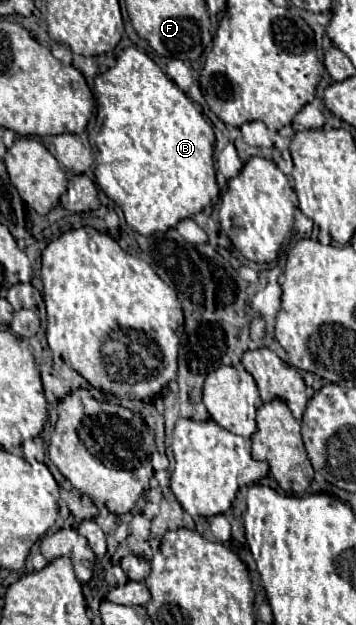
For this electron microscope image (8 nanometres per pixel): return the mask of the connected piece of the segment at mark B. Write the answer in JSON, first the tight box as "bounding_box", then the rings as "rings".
{"bounding_box":[89,47,219,235],"rings":[[[127,47],[117,59],[117,65],[95,79],[95,93],[97,123],[95,133],[89,133],[90,144],[97,152],[95,182],[123,209],[127,225],[141,235],[153,235],[203,211],[211,203],[211,197],[219,193],[213,167],[215,135],[193,101],[155,65],[153,59],[135,47]]]}

